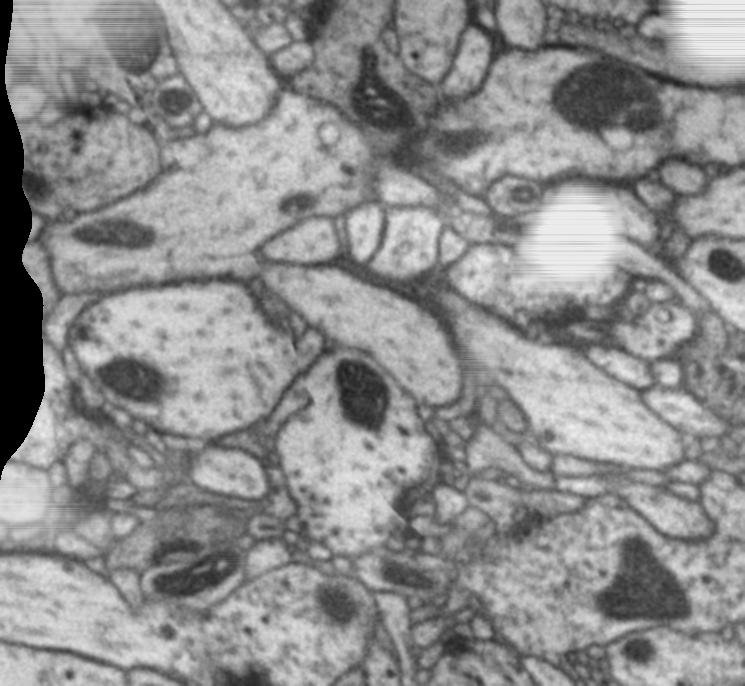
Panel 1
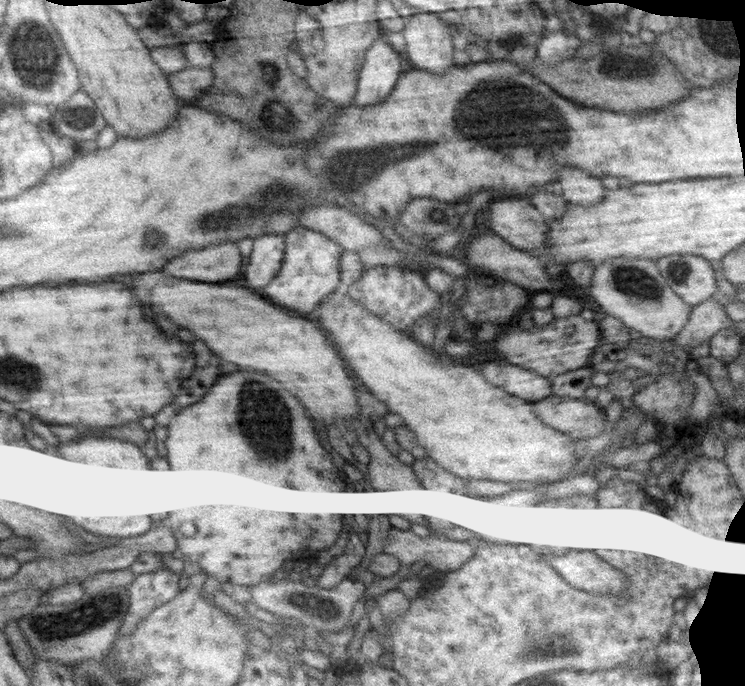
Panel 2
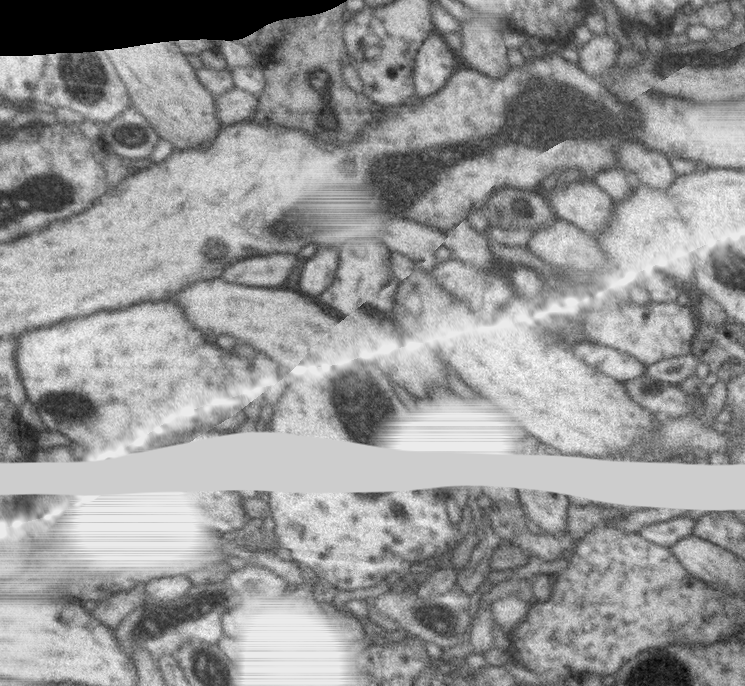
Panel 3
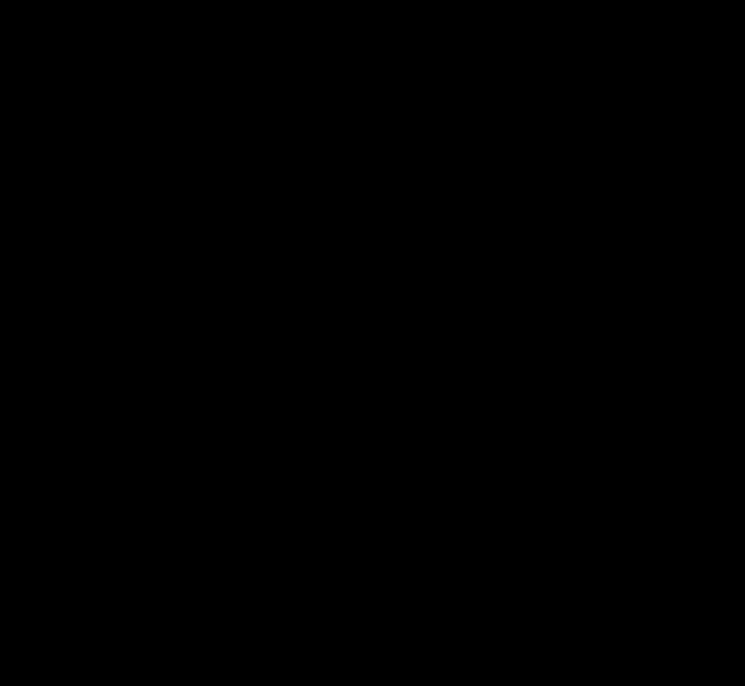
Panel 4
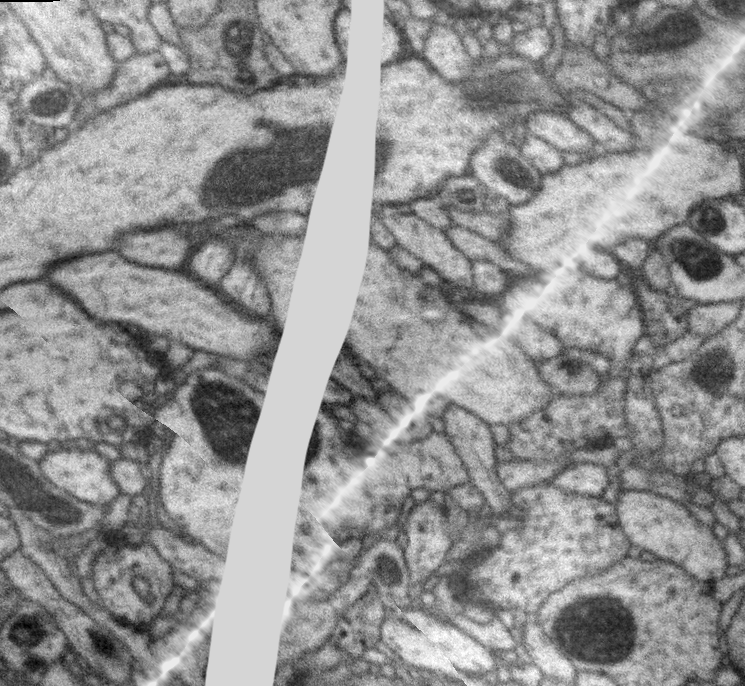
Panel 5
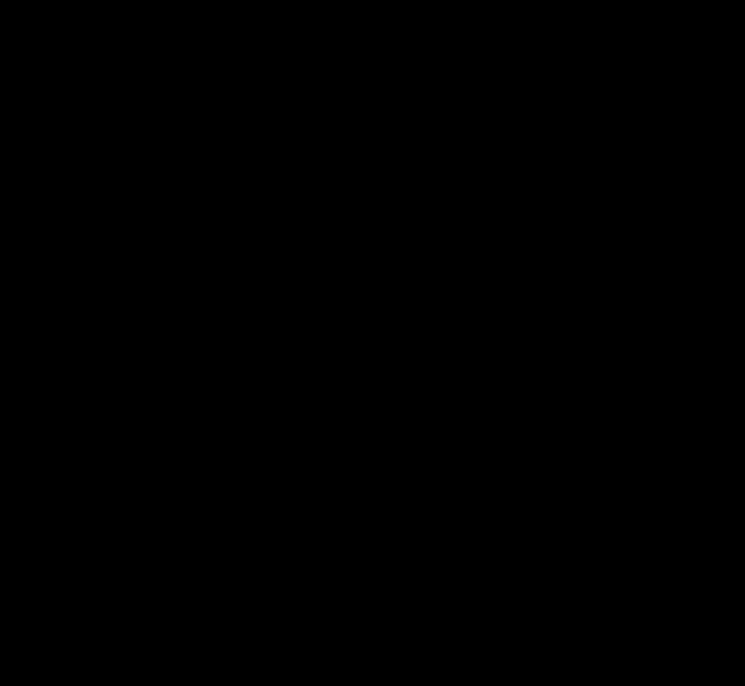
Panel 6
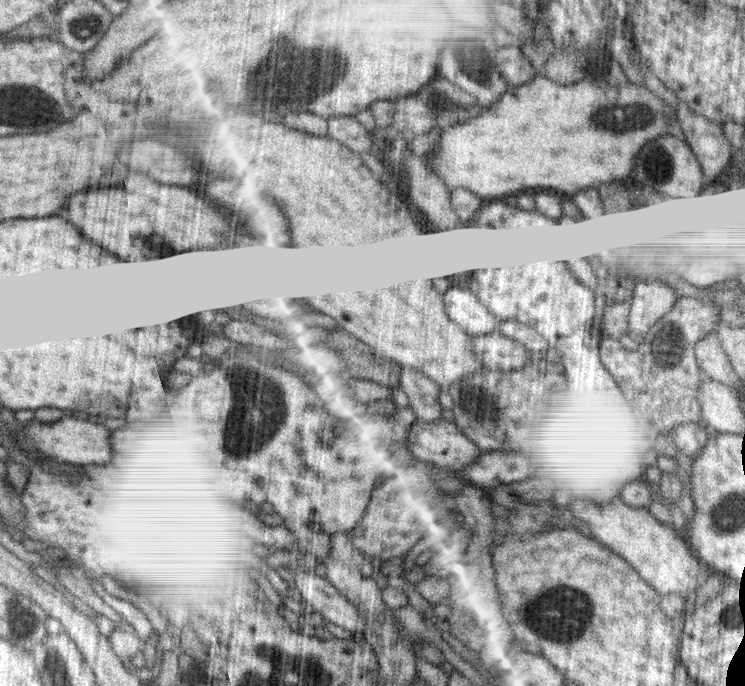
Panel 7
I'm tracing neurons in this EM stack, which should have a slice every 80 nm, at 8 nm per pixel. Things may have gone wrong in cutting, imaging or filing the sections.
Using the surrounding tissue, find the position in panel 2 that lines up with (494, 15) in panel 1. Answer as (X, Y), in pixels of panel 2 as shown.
(400, 33)

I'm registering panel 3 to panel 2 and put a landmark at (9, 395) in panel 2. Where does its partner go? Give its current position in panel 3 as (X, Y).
(72, 428)

